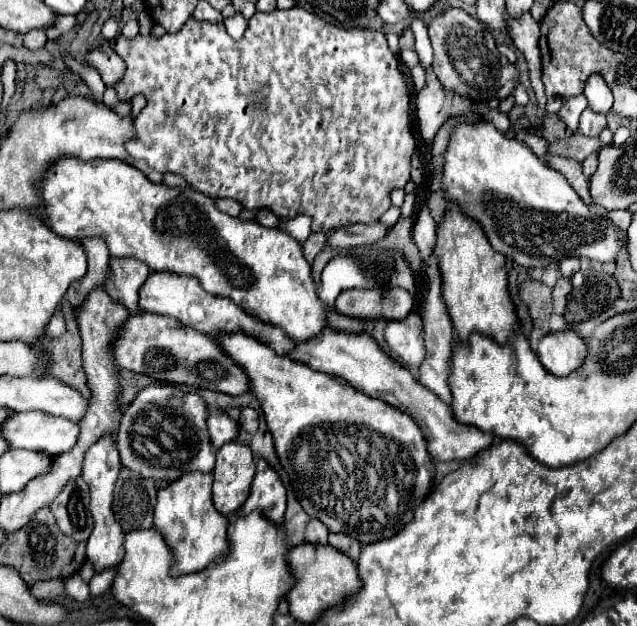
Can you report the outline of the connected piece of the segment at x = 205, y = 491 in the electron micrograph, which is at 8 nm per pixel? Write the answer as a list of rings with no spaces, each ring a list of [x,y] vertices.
[[[188,473],[172,481],[166,489],[158,491],[158,503],[154,507],[154,525],[168,541],[174,551],[176,565],[174,575],[198,573],[208,569],[212,563],[224,559],[230,551],[228,543],[228,519],[220,515],[212,505],[212,475],[210,473]]]

